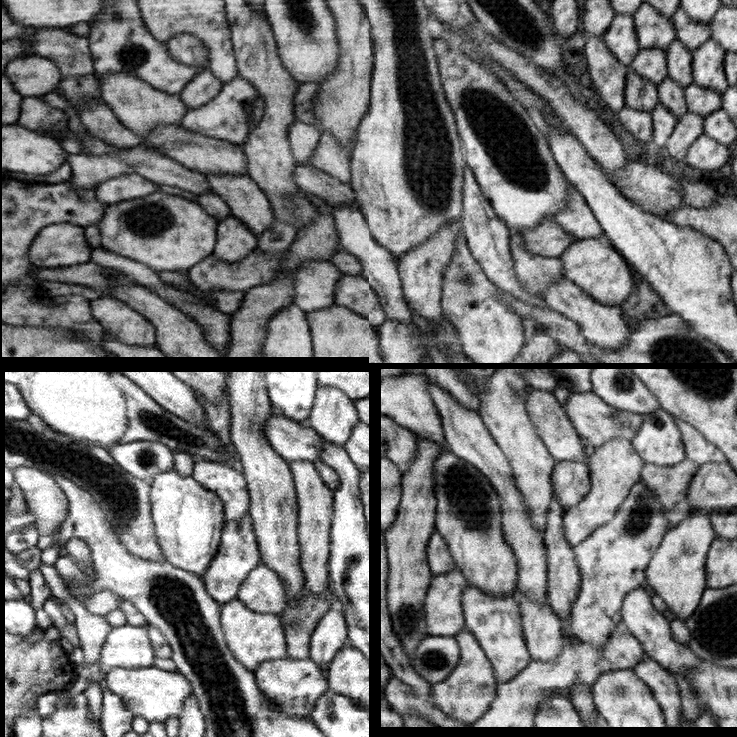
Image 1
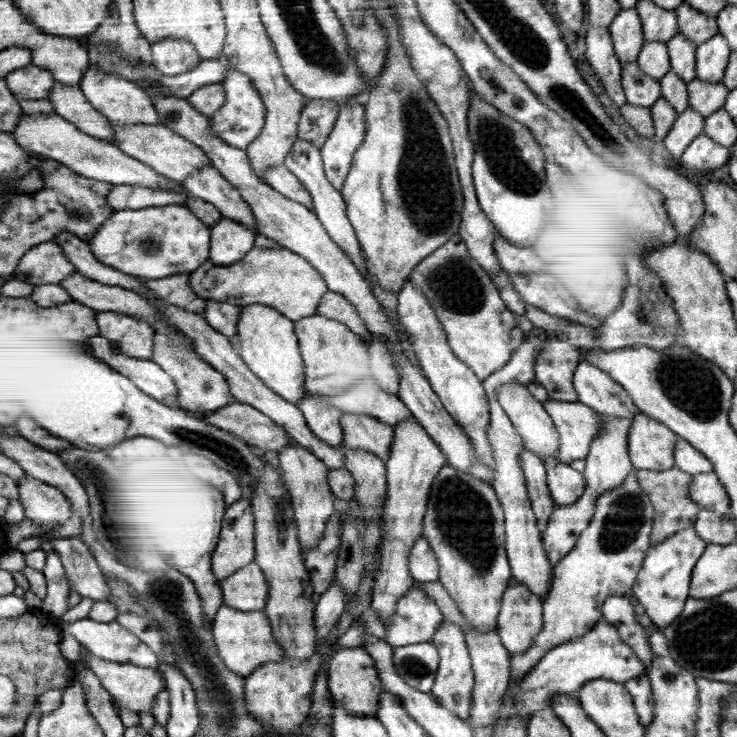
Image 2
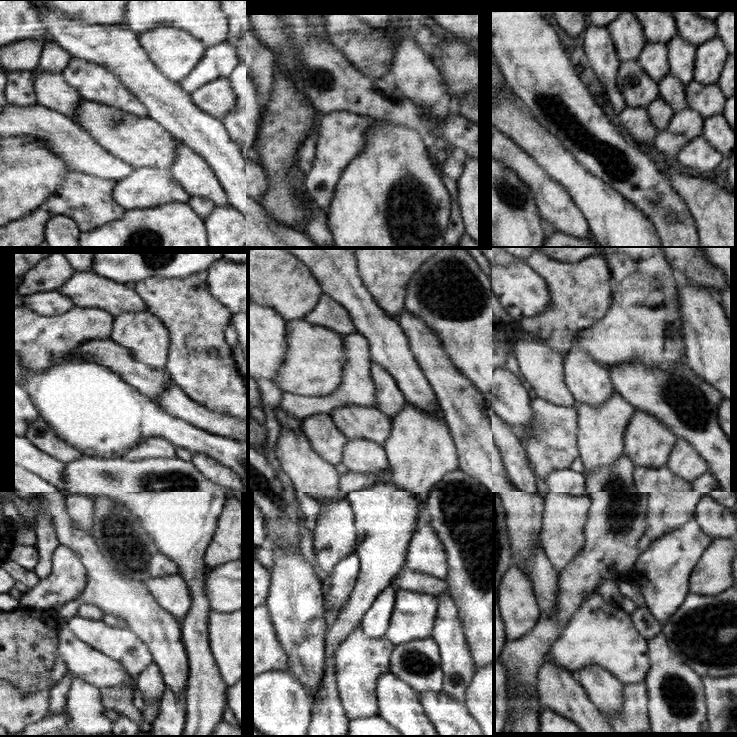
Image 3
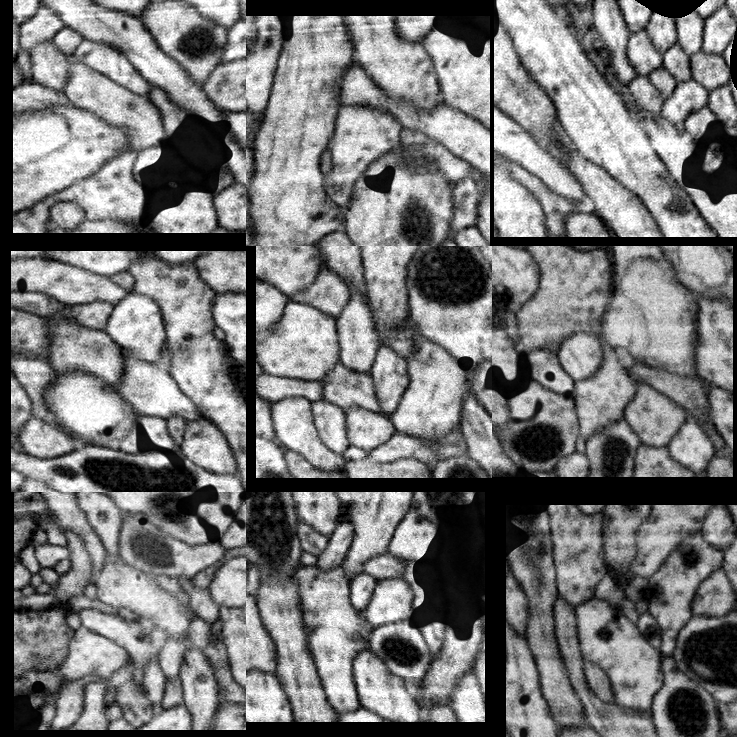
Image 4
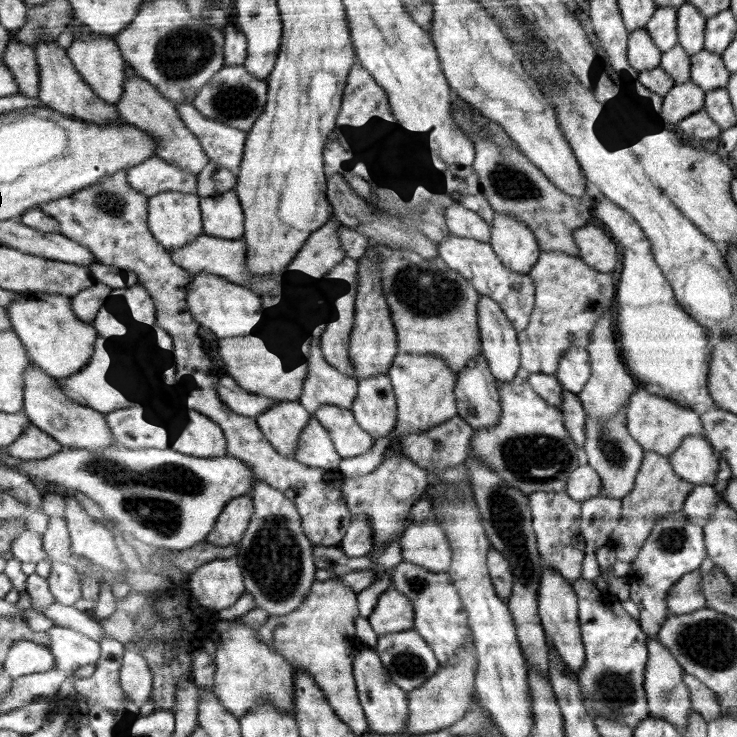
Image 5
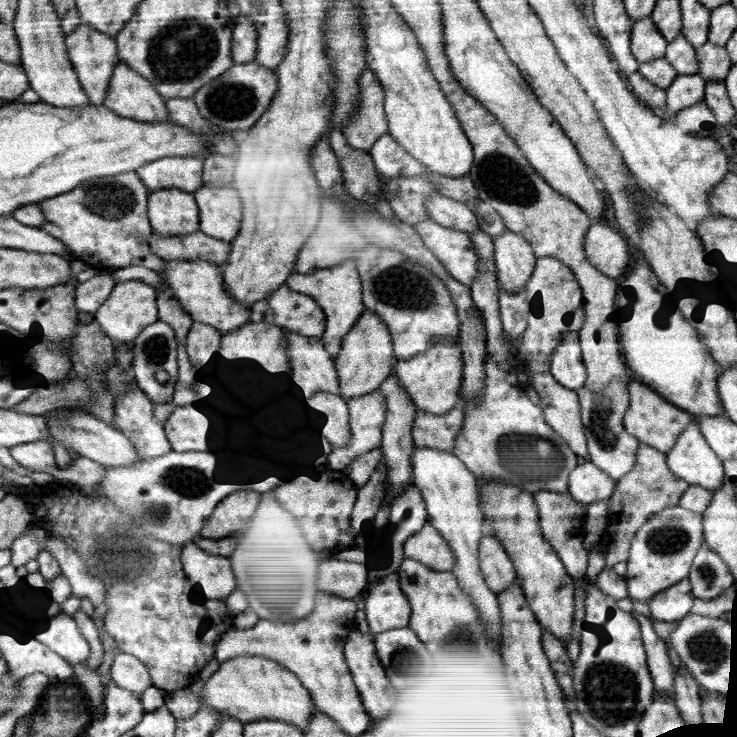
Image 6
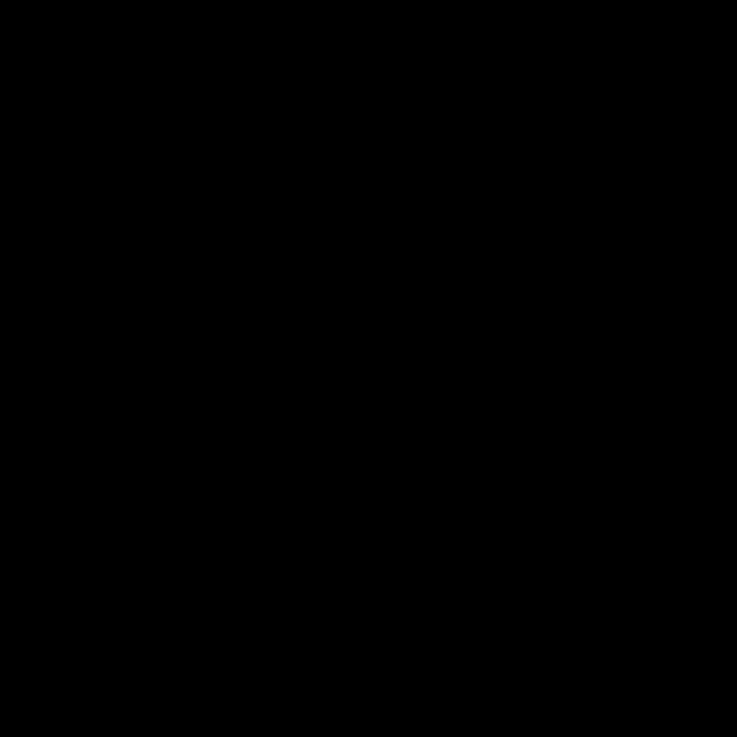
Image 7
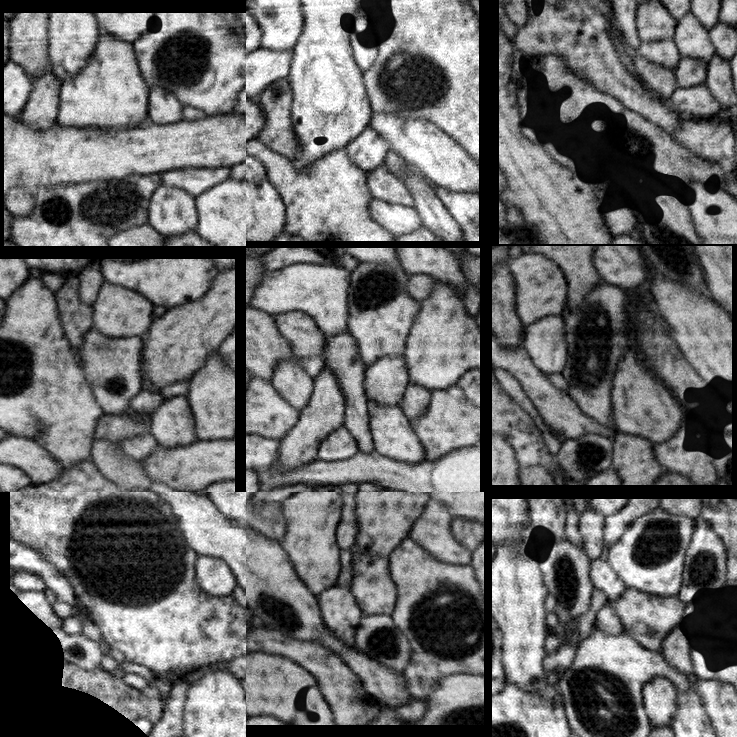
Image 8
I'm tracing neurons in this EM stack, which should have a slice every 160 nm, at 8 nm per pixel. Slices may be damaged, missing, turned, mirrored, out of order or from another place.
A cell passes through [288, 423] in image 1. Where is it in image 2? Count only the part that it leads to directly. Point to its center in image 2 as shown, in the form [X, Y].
[263, 433]

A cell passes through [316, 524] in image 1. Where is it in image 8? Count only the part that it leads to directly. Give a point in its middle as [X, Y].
[266, 414]

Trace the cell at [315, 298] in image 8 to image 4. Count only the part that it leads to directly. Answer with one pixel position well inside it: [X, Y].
[359, 344]

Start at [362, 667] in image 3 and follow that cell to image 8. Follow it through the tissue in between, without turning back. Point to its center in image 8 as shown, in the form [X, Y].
[353, 708]

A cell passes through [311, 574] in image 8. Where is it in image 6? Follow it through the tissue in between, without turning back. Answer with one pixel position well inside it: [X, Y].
[346, 580]

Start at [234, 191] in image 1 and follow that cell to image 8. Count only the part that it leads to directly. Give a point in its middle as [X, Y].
[111, 93]

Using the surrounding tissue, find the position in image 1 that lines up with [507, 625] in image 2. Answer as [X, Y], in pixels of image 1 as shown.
[519, 615]

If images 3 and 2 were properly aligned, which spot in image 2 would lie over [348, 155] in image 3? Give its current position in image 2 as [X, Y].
[362, 141]

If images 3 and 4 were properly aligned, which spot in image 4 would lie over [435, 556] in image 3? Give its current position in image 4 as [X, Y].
[420, 543]

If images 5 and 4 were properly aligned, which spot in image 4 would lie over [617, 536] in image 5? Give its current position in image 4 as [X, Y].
[631, 549]

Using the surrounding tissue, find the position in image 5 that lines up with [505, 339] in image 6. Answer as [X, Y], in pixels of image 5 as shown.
[505, 339]

